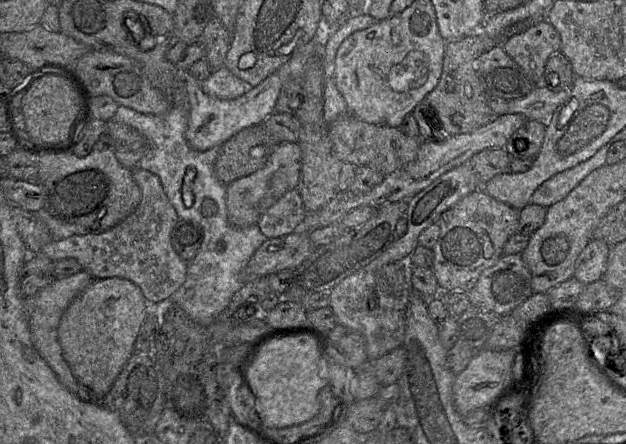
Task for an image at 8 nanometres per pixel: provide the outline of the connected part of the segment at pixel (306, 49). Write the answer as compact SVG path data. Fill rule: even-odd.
M320 36L304 45L289 61L283 64L275 73L264 81L252 87L242 96L233 100L224 100L207 95L201 88L201 83L187 71L185 84L189 102L189 122L185 133L188 144L197 151L206 151L220 147L239 131L262 124L275 110L280 91L285 83L298 79L301 81L305 66L311 56L321 54L324 57L325 36Z

